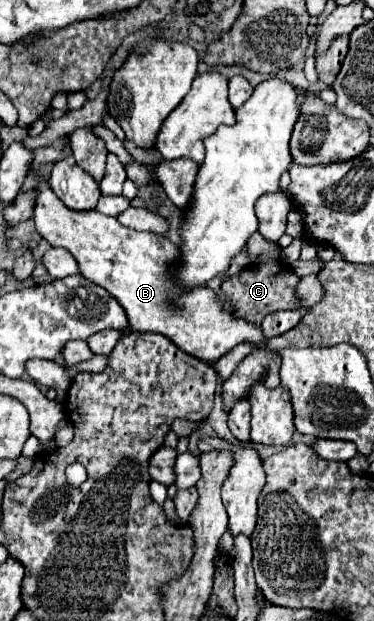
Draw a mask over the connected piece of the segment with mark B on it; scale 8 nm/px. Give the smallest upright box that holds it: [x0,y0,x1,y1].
[34,176,267,362]

